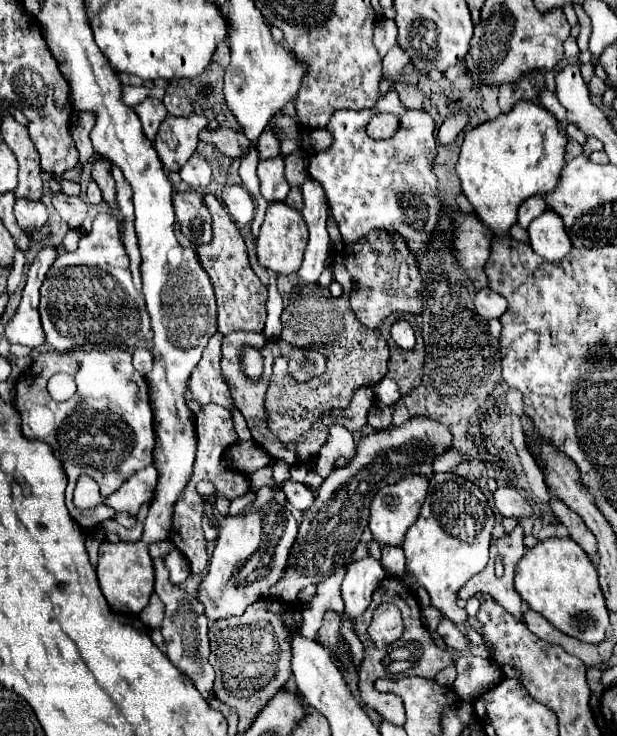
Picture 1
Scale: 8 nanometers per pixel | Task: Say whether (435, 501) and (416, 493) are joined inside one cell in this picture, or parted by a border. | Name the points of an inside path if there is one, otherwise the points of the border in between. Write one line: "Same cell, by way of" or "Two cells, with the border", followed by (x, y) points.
Two cells, with the border (401, 546), (406, 531), (416, 522), (416, 519), (418, 519), (420, 509), (422, 508), (422, 505), (426, 500), (426, 495), (429, 491), (431, 476)

